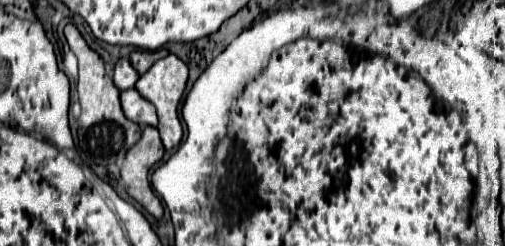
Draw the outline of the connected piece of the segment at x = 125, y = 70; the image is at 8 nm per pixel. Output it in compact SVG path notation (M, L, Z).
M119 59L115 65L115 75L113 75L115 85L125 91L125 89L133 89L135 83L139 81L139 73L135 71L135 67L131 65L129 59Z

